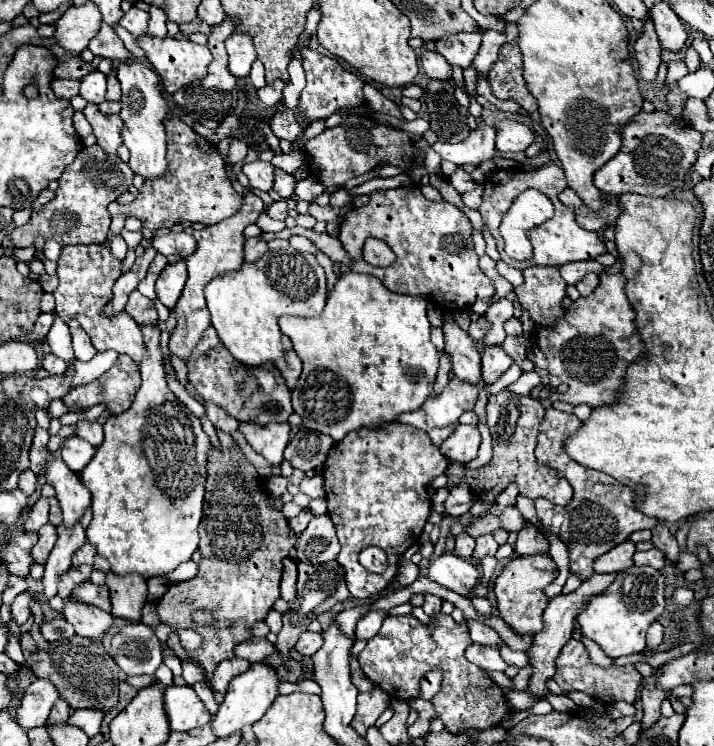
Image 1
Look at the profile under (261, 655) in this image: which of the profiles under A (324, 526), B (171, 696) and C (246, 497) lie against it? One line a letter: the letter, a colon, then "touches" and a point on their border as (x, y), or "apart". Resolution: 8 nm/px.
A: apart
B: apart
C: touches (240, 643)

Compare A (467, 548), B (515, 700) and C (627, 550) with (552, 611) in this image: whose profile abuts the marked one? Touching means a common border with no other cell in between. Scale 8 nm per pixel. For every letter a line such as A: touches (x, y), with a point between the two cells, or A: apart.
A: apart
B: touches (532, 694)
C: touches (605, 573)

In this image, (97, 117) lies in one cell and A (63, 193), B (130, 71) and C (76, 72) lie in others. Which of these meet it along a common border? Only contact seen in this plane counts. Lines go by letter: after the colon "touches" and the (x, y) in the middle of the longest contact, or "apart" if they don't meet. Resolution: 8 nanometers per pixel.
A: touches (104, 149)
B: touches (121, 128)
C: apart

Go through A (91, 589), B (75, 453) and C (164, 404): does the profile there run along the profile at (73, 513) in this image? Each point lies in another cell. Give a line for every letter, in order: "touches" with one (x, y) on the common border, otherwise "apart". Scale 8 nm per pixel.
A: apart
B: touches (66, 465)
C: touches (85, 486)

